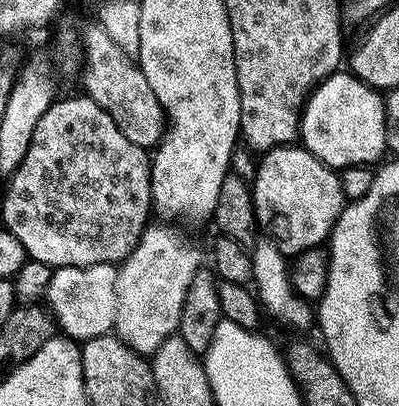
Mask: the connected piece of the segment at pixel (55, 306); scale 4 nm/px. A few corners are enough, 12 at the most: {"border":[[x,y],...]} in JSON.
{"border":[[114,265],[52,272],[45,301],[82,343],[114,330]]}

